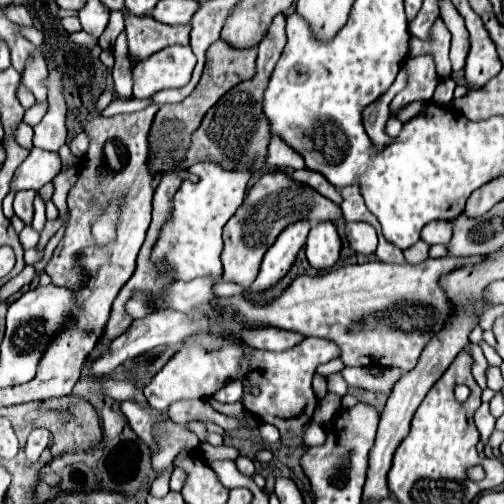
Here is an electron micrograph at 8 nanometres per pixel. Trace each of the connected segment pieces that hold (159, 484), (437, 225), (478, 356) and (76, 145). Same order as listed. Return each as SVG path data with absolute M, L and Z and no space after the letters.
M162 473L158 475L152 485L150 485L150 493L156 495L156 497L164 497L170 489L168 489L168 479L170 479L170 473Z
M434 221L422 229L422 241L426 241L428 245L434 245L434 243L446 245L450 239L452 239L452 223L448 221Z
M471 344L470 346L470 355L472 355L472 359L474 359L474 365L472 365L472 375L474 375L474 379L476 379L476 383L480 385L482 389L486 387L486 367L488 367L488 361L486 361L486 357L484 356L482 349L477 344Z
M83 131L71 141L69 147L75 157L83 157L88 150L89 143L89 137Z

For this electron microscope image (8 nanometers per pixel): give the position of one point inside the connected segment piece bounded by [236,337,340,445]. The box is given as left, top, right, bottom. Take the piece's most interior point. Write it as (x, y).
(286, 399)

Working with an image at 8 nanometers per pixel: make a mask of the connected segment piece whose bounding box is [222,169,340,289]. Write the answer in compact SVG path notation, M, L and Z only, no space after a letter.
M268 171L264 173L248 191L244 203L236 215L224 227L224 281L234 281L242 287L250 287L258 275L264 253L276 241L282 229L292 225L304 215L328 215L332 209L340 209L336 203L314 191L312 187L294 181L286 171Z

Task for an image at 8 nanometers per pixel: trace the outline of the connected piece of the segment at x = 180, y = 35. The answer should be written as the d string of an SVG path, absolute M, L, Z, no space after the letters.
M128 17L126 35L130 53L138 59L148 59L168 45L188 45L190 25L164 25L154 17Z

